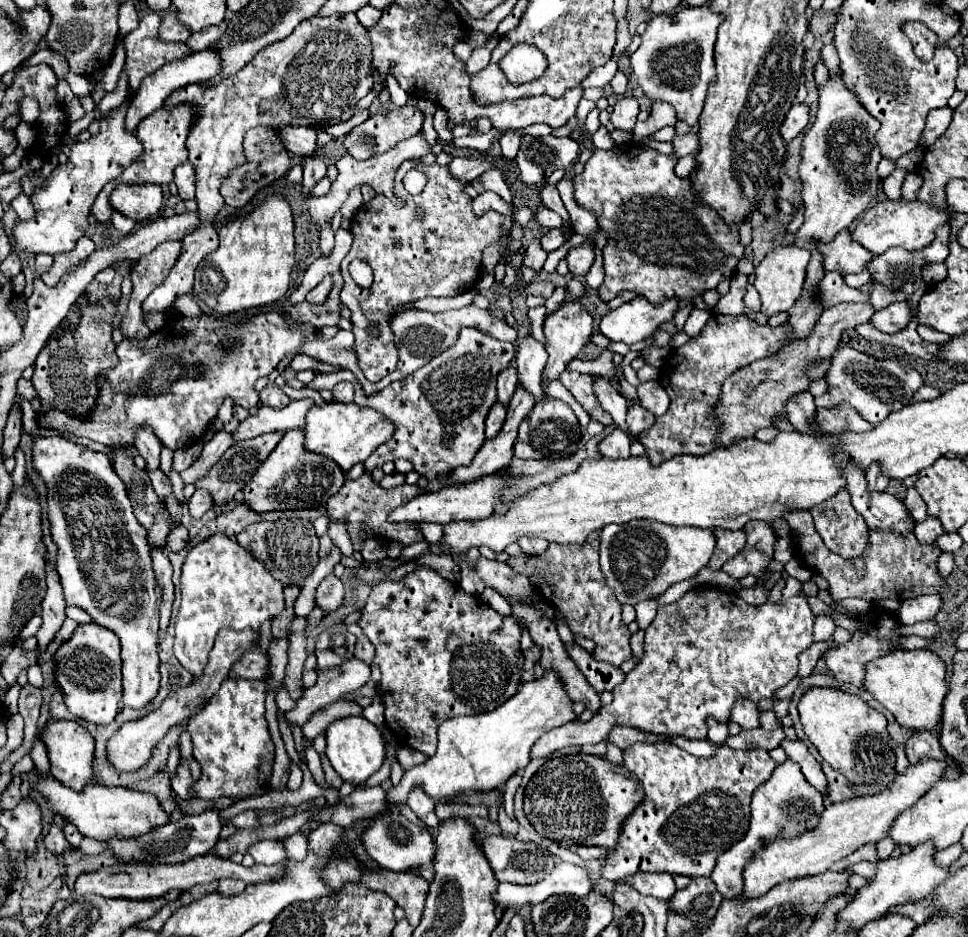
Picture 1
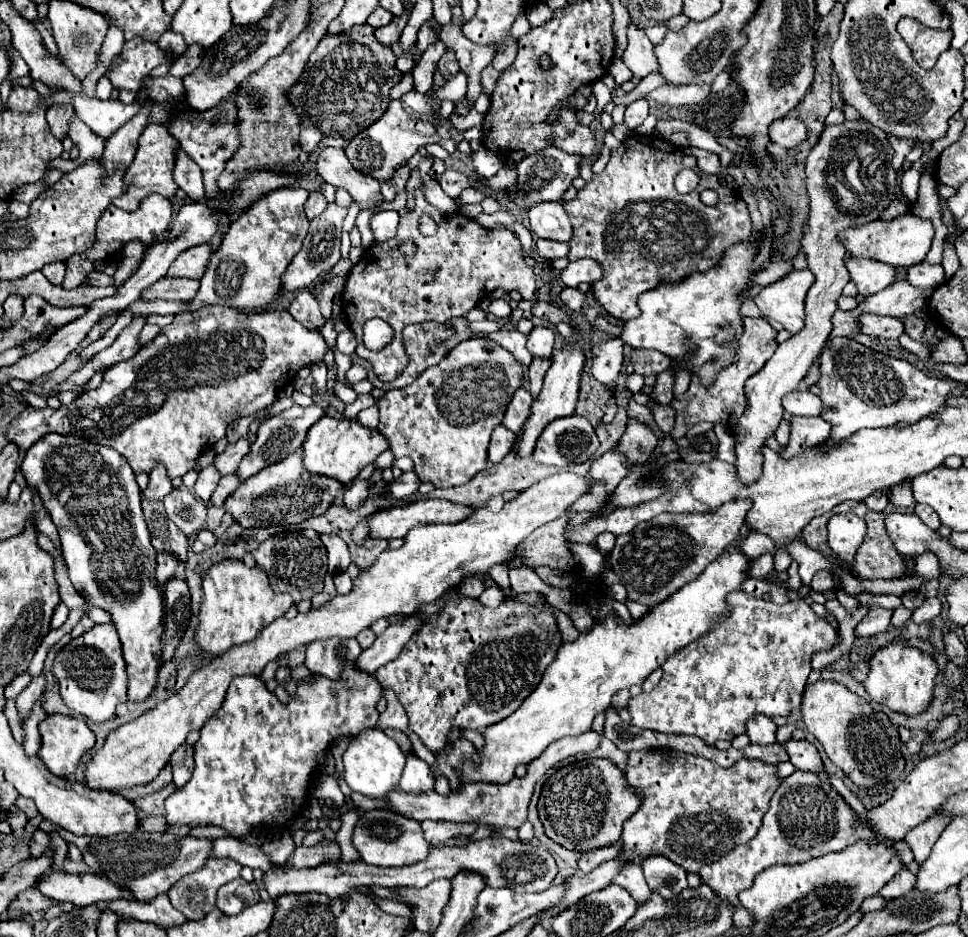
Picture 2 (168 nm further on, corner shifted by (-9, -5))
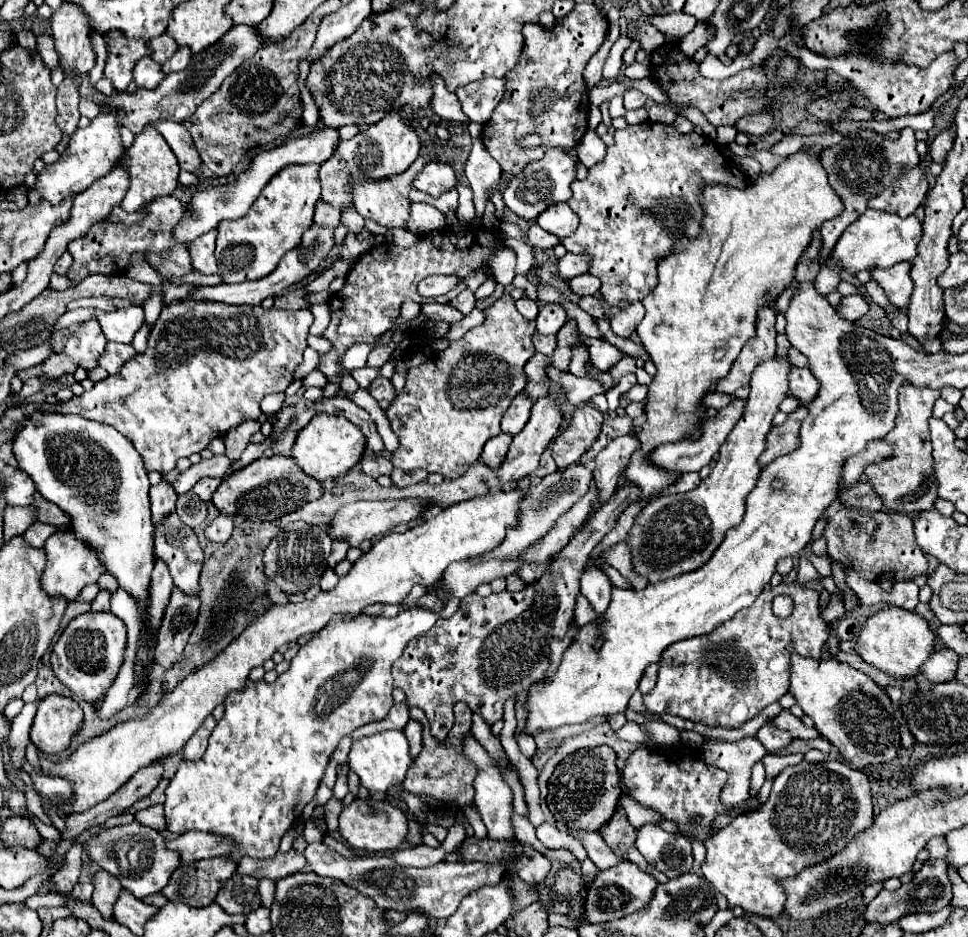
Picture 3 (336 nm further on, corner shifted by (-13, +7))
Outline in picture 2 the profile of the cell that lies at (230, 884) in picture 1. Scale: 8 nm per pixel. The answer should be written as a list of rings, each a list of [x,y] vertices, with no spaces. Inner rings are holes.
[[[238,877],[238,879],[226,883],[226,885],[222,885],[222,887],[218,889],[216,907],[218,907],[222,913],[226,913],[226,915],[238,915],[238,913],[246,907],[244,899],[236,895],[236,889],[238,889],[240,885],[244,885],[244,883],[246,883],[246,881],[244,881],[242,877]]]

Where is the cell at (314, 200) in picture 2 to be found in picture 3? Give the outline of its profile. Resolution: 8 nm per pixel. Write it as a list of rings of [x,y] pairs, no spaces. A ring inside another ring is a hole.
[[[318,201],[314,213],[314,225],[326,225],[330,229],[336,229],[340,225],[340,211],[324,201]]]

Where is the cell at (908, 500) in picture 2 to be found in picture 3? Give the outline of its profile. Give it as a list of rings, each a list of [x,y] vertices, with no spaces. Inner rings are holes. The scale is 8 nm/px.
[[[902,387],[898,395],[900,411],[896,415],[896,427],[884,437],[890,443],[894,455],[890,459],[882,459],[882,463],[872,463],[864,471],[868,483],[874,487],[874,493],[882,499],[882,505],[888,511],[922,513],[934,509],[934,501],[938,499],[938,483],[934,483],[934,459],[928,419],[932,417],[932,407],[938,397],[940,391],[934,391],[930,387]]]

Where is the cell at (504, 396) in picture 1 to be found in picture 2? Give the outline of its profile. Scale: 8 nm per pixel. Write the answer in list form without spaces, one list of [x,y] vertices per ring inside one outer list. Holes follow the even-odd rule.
[[[520,387],[520,389],[514,393],[512,401],[510,401],[502,423],[504,423],[510,431],[518,433],[520,427],[524,425],[524,421],[526,421],[528,415],[530,415],[530,403],[532,403],[530,393],[528,393],[524,387]]]

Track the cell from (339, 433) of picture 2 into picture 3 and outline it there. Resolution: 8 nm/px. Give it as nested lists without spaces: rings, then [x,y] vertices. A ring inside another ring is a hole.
[[[318,413],[312,417],[312,421],[298,433],[290,457],[296,461],[296,465],[310,477],[318,481],[326,481],[328,477],[338,477],[346,471],[350,471],[354,465],[360,463],[366,449],[366,437],[362,435],[360,427],[350,423],[342,415],[328,415]]]

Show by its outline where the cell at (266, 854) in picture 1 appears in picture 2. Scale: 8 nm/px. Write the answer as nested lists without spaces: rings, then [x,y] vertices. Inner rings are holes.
[[[234,837],[214,839],[214,849],[212,849],[210,857],[230,857],[230,859],[238,861],[240,865],[248,865],[252,869],[262,869],[262,871],[268,871],[274,867],[274,863],[262,851],[262,847],[248,845]]]

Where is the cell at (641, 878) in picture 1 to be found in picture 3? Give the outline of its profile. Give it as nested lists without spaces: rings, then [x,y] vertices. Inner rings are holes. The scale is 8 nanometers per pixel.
[[[642,825],[636,847],[644,859],[668,879],[676,879],[692,869],[694,857],[688,837],[670,835],[660,825]]]

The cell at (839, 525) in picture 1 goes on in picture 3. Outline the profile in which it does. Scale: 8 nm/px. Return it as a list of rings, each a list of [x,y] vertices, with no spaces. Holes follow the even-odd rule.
[[[838,499],[826,509],[828,525],[824,537],[828,541],[828,555],[850,569],[854,569],[866,581],[906,581],[928,573],[928,561],[922,549],[914,543],[914,523],[908,515],[898,515],[894,511],[862,513],[844,507]]]

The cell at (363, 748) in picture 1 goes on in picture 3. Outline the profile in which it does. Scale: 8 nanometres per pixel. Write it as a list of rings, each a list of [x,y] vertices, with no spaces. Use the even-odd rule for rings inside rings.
[[[382,731],[372,737],[362,737],[352,743],[348,767],[360,777],[360,783],[368,791],[386,791],[392,785],[400,785],[406,777],[408,767],[412,765],[412,757],[408,751],[408,739],[402,731]]]

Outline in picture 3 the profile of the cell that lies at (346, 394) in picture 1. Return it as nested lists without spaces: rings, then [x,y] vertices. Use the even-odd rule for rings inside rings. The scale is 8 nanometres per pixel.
[[[378,377],[378,379],[372,381],[372,385],[370,385],[370,395],[372,395],[376,401],[382,401],[382,399],[392,401],[392,399],[396,399],[396,389],[394,389],[394,385],[392,385],[390,379]]]

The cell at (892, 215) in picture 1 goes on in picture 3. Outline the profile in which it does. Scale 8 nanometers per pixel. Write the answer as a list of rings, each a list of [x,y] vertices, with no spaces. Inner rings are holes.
[[[866,209],[858,221],[854,221],[838,239],[836,247],[832,249],[832,255],[828,257],[830,267],[840,267],[852,275],[858,271],[870,271],[870,269],[886,269],[900,261],[912,261],[916,255],[916,247],[922,239],[922,223],[916,219],[916,215],[910,215],[906,219],[884,213],[884,211],[872,211]]]

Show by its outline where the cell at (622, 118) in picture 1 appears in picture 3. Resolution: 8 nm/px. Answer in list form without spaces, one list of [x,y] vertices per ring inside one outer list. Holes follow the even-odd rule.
[[[630,89],[630,91],[626,91],[626,93],[624,93],[624,109],[626,109],[626,111],[630,111],[630,109],[644,107],[646,99],[648,99],[648,97],[646,97],[644,93]]]

